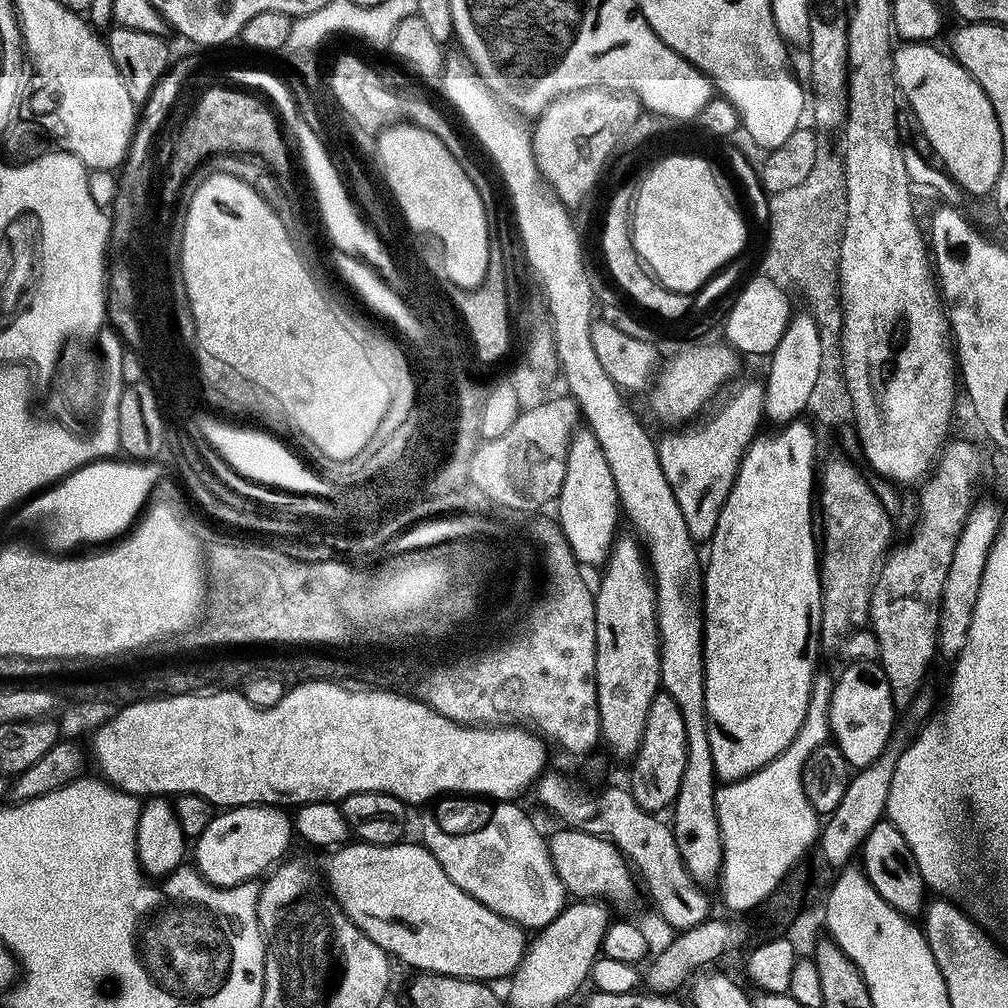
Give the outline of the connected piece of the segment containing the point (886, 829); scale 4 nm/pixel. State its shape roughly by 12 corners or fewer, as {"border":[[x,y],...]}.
{"border":[[898,826],[863,841],[863,874],[904,916],[919,917],[926,885]]}

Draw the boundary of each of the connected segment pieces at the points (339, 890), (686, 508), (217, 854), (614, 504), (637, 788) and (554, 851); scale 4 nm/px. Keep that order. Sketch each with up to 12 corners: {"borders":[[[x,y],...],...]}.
{"borders":[[[348,842],[326,887],[421,973],[493,982],[526,932],[423,843]],[[737,383],[689,432],[659,437],[662,474],[693,542],[711,541],[764,416]],[[283,807],[213,815],[194,866],[232,888],[267,873],[294,840]],[[569,455],[554,504],[582,566],[607,561],[622,520],[604,455]],[[650,702],[630,791],[642,810],[676,803],[686,766],[678,702]],[[547,837],[565,893],[630,903],[637,881],[611,840]]]}

